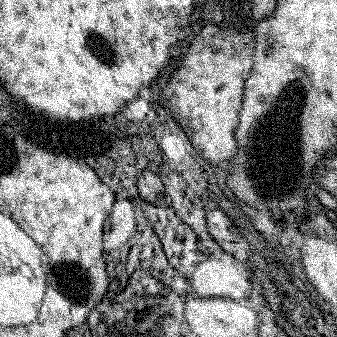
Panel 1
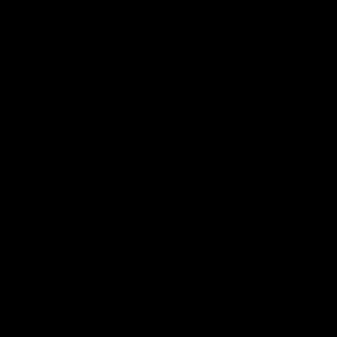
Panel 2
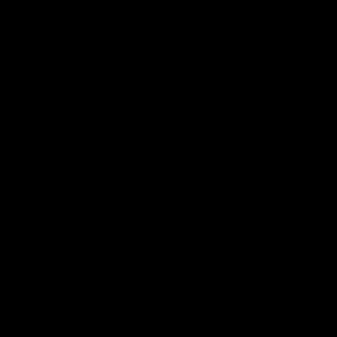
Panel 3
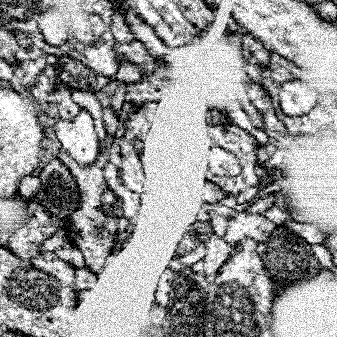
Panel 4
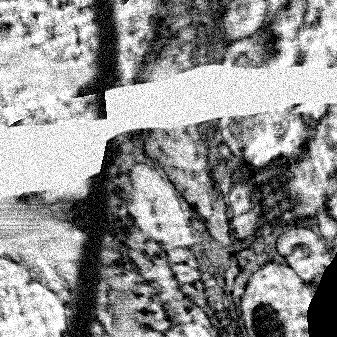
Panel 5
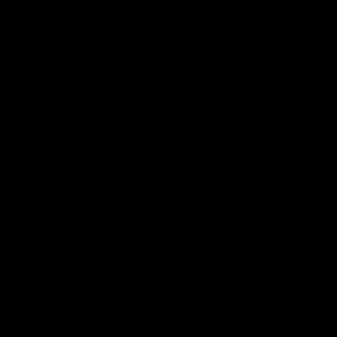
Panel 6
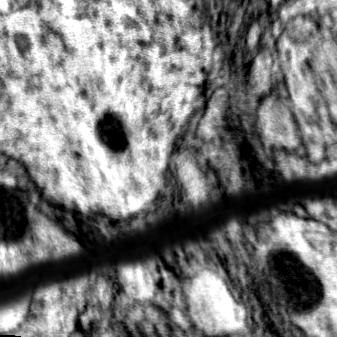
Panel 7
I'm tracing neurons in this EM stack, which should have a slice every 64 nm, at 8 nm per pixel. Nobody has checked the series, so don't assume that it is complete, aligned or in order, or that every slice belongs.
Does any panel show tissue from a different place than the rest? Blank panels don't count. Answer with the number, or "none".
4

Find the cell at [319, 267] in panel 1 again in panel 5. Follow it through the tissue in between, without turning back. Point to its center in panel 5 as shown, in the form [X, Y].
[289, 322]

